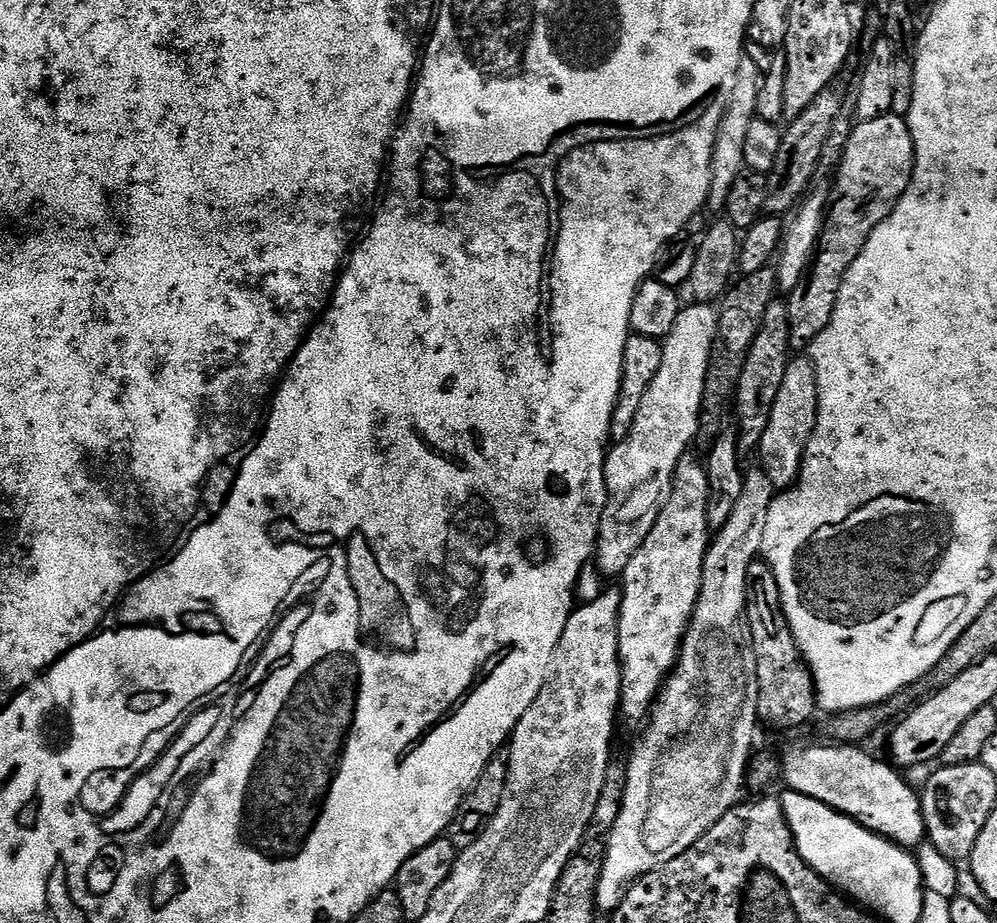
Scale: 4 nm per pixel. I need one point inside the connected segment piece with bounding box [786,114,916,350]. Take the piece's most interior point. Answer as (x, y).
(876, 169)

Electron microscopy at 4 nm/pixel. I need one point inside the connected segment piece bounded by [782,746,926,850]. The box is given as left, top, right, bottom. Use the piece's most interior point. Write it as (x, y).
(850, 781)

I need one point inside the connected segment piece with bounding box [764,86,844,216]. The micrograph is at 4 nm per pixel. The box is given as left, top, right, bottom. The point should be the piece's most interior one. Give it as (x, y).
(803, 143)

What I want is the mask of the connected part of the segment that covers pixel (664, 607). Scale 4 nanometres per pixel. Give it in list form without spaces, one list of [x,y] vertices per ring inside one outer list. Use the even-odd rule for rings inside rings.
[[[686,454],[676,467],[672,489],[658,522],[654,522],[654,530],[646,534],[646,542],[638,546],[622,577],[618,654],[623,711],[647,713],[680,656],[680,644],[702,590],[704,559],[710,543],[707,501],[708,469],[699,455]]]

